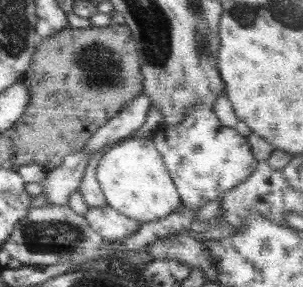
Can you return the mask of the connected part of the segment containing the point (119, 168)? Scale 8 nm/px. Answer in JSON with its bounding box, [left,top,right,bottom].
[95,137,181,224]

